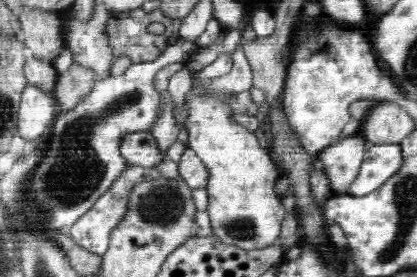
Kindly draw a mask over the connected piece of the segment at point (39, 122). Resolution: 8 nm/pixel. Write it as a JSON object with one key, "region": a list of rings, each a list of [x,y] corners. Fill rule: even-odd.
{"region":[[[28,84],[21,96],[18,110],[19,136],[29,142],[43,136],[51,120],[54,120],[56,106],[53,93],[41,91],[39,87]]]}

